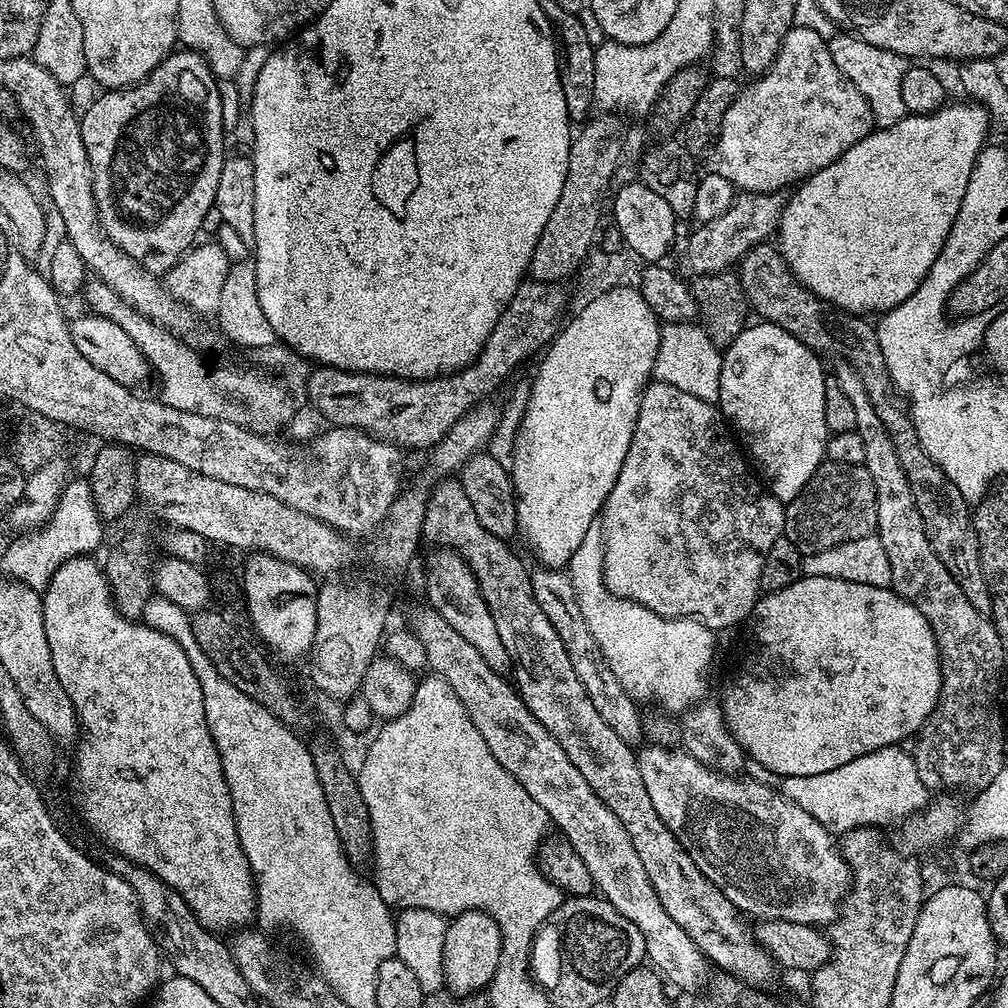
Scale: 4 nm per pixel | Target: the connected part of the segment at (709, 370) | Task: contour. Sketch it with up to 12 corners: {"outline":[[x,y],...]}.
{"outline":[[665,323],[654,376],[720,399],[721,349],[699,323]]}

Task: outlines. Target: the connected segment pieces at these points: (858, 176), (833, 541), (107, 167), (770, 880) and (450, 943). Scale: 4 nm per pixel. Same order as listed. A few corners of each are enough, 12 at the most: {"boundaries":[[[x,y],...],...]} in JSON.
{"boundaries":[[[975,102],[877,127],[787,197],[778,247],[853,314],[899,308],[962,206]],[[820,464],[784,509],[804,556],[876,532],[863,464]],[[191,50],[79,117],[96,219],[148,272],[201,235],[226,159]],[[645,747],[658,818],[741,913],[829,925],[833,833],[775,787]],[[485,912],[448,920],[444,986],[483,993],[498,970],[502,938]]]}

